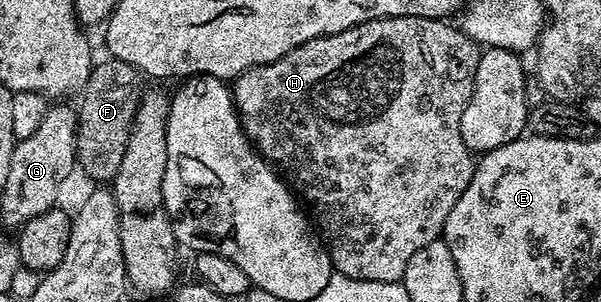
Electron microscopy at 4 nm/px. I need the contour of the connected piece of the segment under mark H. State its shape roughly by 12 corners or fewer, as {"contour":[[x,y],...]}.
{"contour":[[370,20],[231,83],[335,273],[400,282],[477,159],[482,50]]}

